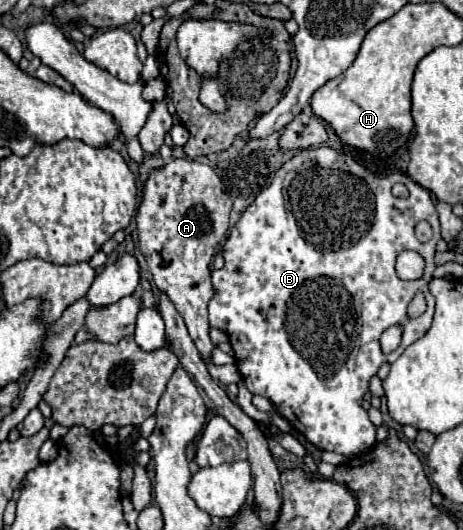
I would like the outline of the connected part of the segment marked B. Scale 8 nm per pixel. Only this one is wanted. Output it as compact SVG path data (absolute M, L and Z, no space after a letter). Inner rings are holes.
M327 145L303 149L275 173L271 185L255 197L239 223L231 229L229 239L223 245L225 267L211 271L215 297L209 303L209 325L223 329L229 335L237 369L247 371L243 377L247 389L253 395L267 397L295 431L303 433L313 445L325 451L347 457L365 453L375 447L375 425L361 407L371 377L381 363L393 363L405 347L415 343L415 339L421 339L431 327L435 299L427 285L435 269L433 255L439 239L439 217L431 193L405 173L375 177L353 157L337 153ZM395 183L403 183L411 191L407 199L393 197L391 187ZM421 219L427 219L433 227L433 239L427 243L421 243L415 237L415 223ZM405 249L417 251L425 259L423 279L401 281L395 275L395 259ZM417 291L423 293L427 311L419 319L409 319L407 305ZM395 323L403 325L403 341L393 353L385 355L379 337Z

